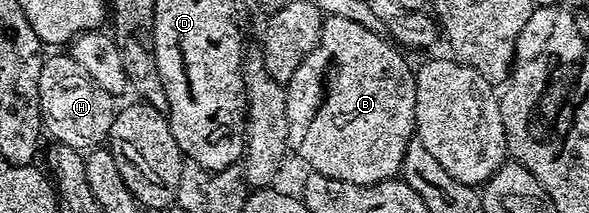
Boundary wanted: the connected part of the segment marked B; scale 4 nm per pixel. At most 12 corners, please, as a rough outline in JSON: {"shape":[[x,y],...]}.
{"shape":[[325,16],[283,90],[291,152],[355,185],[400,173],[416,74]]}

